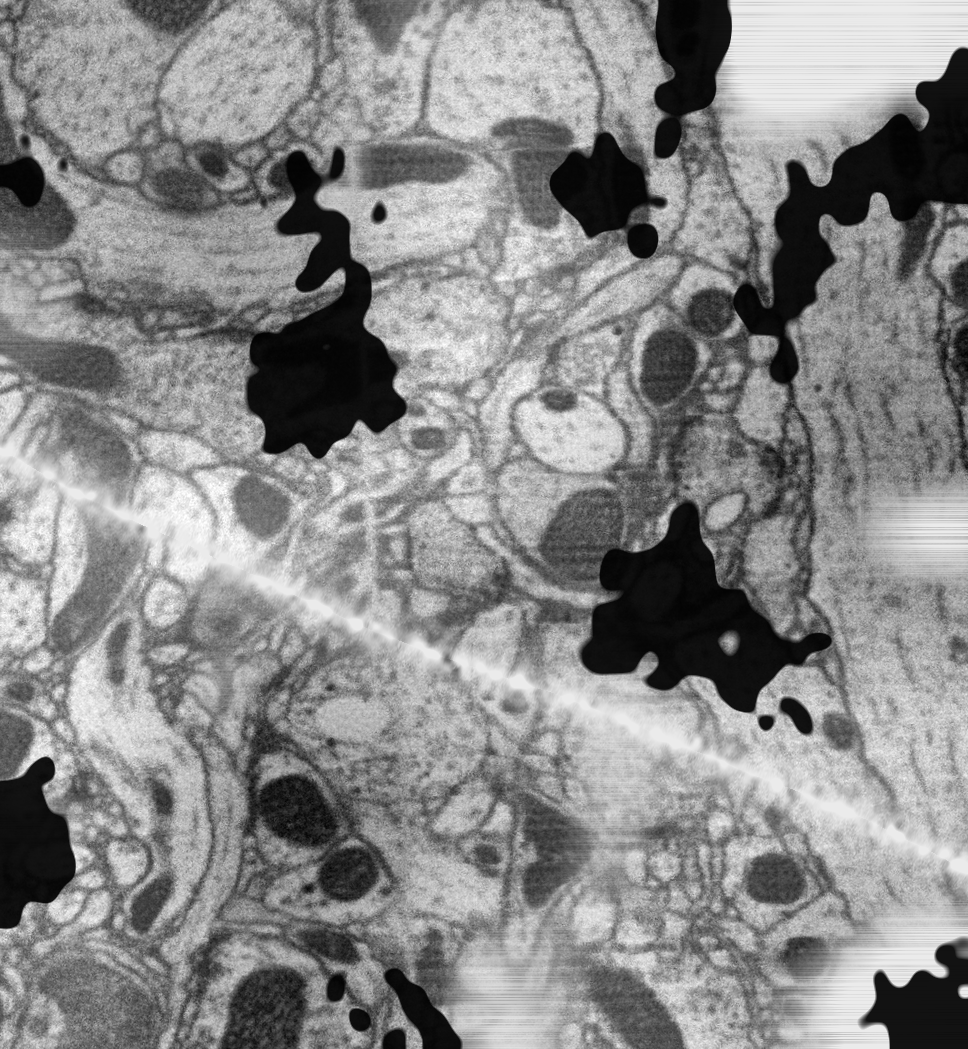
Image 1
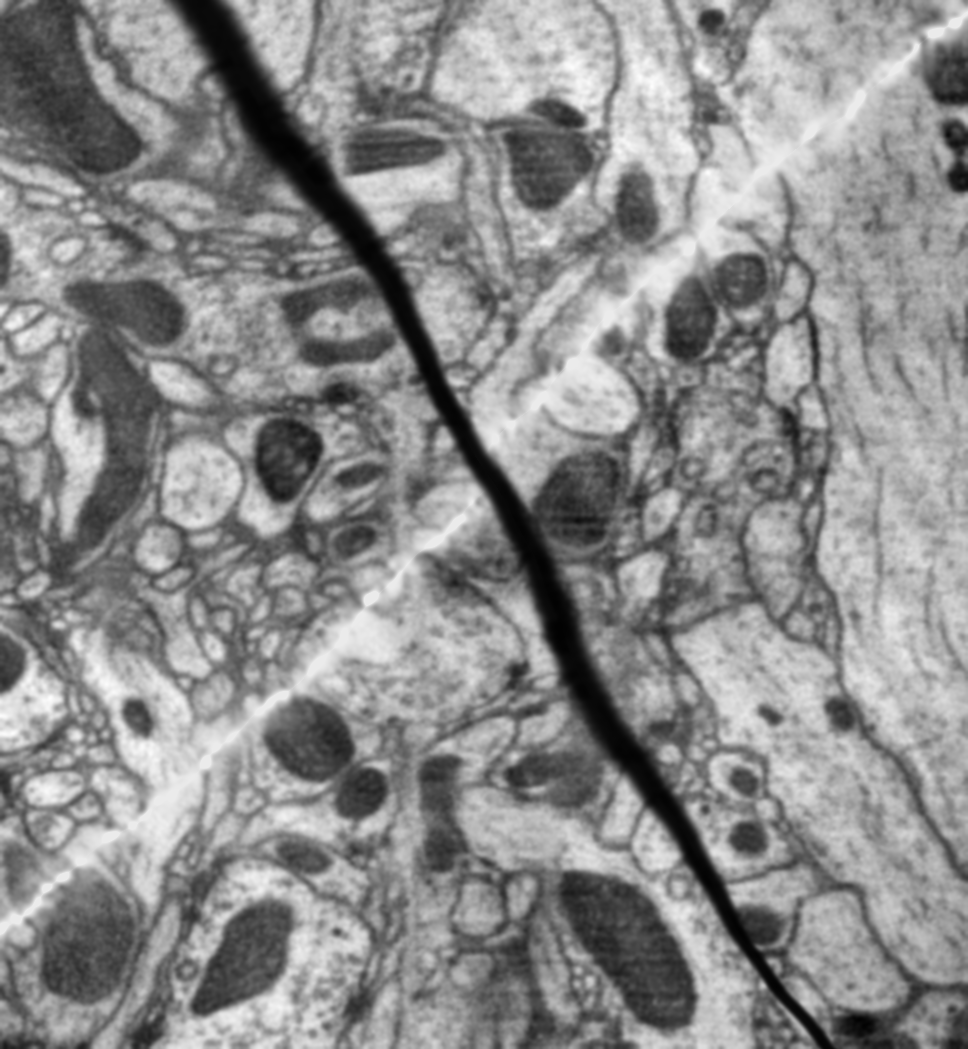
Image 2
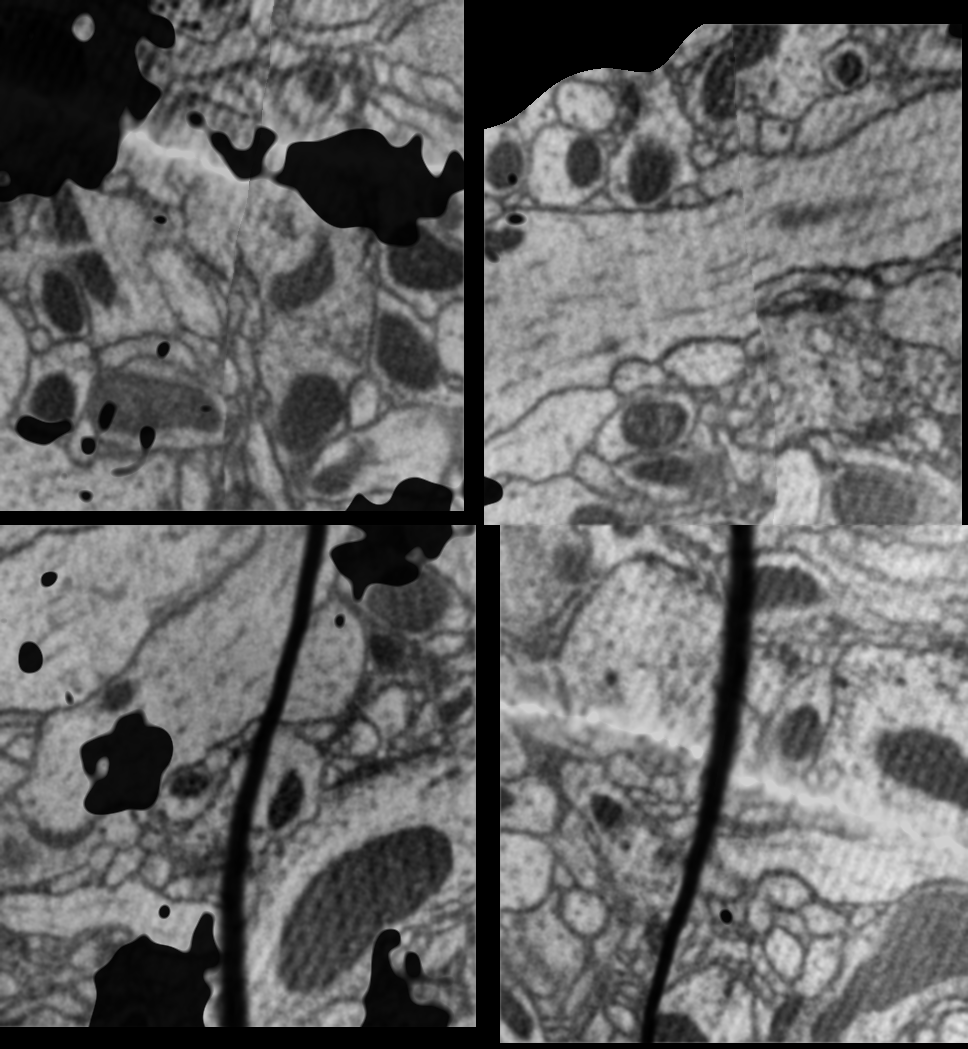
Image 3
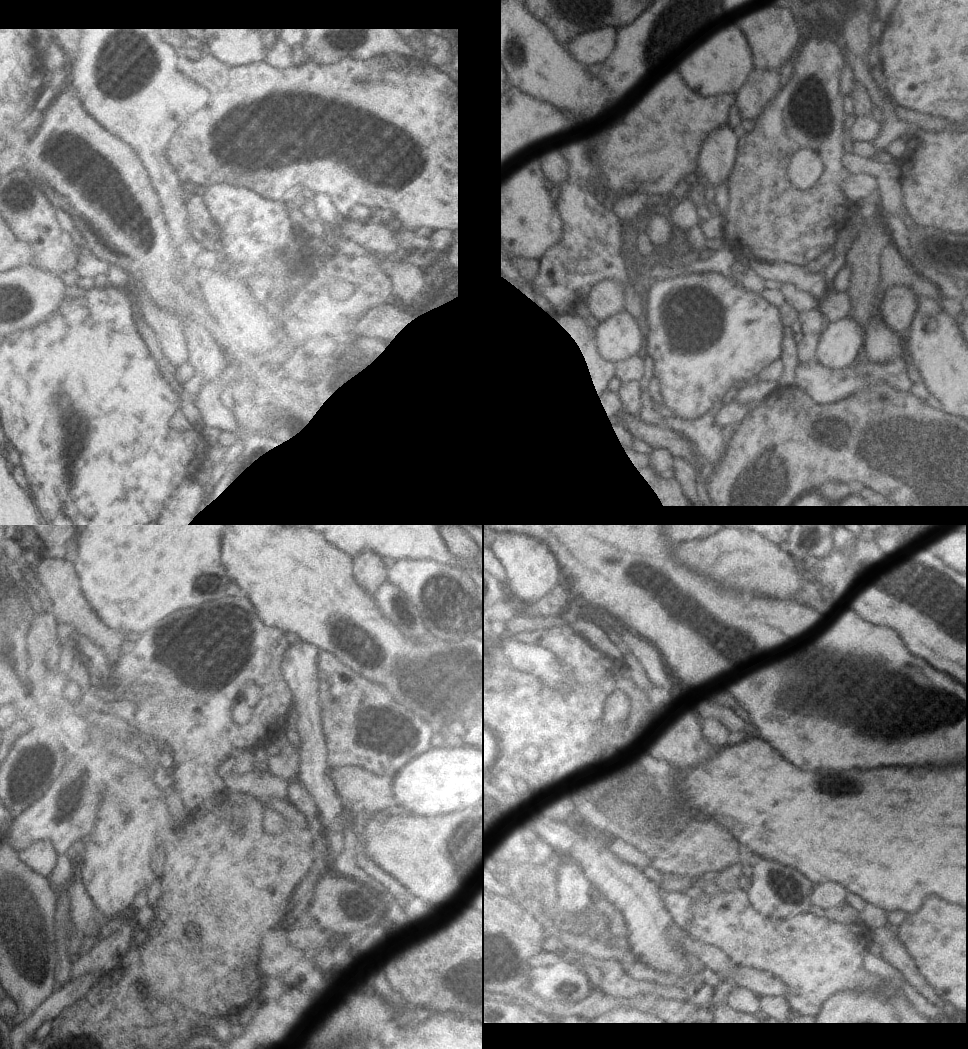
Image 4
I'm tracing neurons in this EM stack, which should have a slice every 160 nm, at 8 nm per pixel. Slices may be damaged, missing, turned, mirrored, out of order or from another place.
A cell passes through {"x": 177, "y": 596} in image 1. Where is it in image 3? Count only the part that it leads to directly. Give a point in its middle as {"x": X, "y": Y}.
{"x": 582, "y": 910}

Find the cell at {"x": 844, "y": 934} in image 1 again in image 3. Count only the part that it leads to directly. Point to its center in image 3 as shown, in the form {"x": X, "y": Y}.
{"x": 282, "y": 773}

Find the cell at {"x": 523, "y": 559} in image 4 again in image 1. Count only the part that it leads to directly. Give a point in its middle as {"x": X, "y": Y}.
{"x": 765, "y": 397}

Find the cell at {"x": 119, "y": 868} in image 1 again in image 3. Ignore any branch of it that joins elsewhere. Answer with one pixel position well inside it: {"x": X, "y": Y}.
{"x": 779, "y": 891}

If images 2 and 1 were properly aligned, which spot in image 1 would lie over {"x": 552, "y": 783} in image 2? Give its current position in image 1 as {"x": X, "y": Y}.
{"x": 530, "y": 861}

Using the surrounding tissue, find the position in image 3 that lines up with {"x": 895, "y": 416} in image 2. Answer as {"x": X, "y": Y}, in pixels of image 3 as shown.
{"x": 765, "y": 214}

